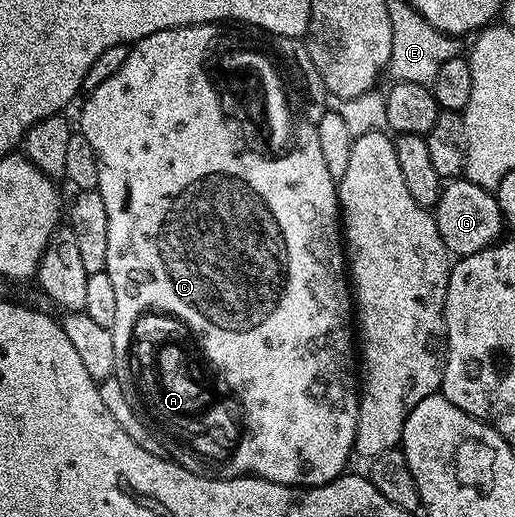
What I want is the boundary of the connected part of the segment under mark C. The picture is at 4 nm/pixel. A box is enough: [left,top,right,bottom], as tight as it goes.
[79,23,359,487]

